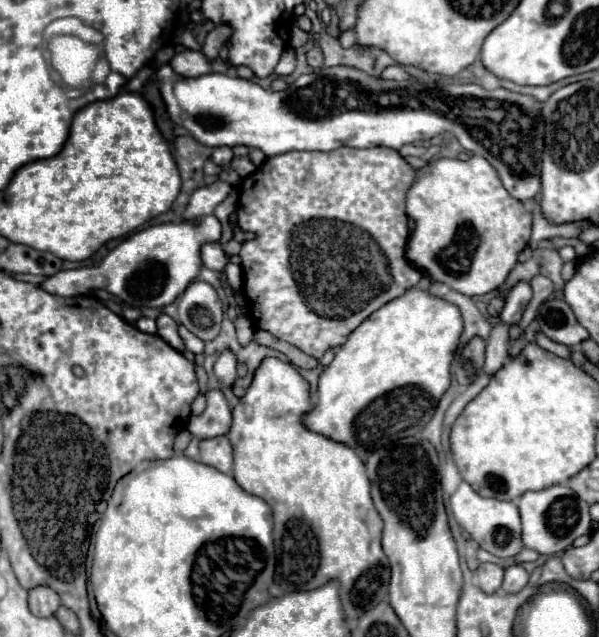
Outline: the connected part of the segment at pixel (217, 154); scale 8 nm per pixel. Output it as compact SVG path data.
M216 147L210 155L210 159L216 163L216 165L228 165L230 159L232 159L232 149L230 147Z

